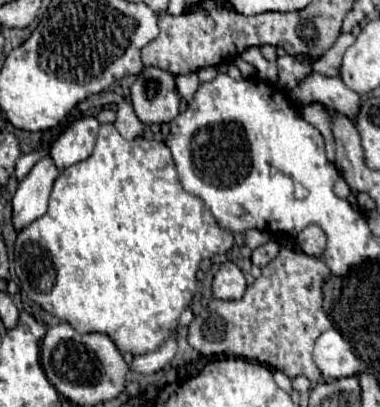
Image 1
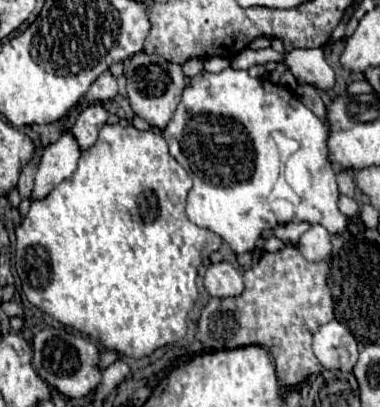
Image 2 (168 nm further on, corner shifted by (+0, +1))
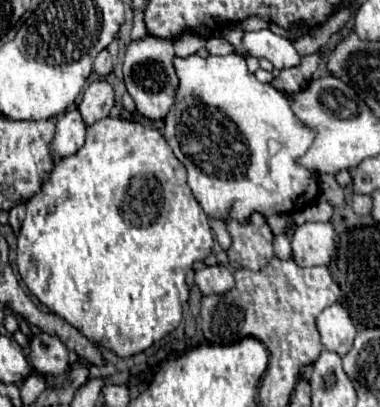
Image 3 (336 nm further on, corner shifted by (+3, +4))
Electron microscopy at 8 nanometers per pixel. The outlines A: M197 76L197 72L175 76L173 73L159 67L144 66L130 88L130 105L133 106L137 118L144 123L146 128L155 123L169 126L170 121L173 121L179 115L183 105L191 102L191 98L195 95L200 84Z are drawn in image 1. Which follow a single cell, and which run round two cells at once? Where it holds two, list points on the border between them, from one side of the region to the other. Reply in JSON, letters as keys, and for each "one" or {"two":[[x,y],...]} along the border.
{"A":{"two":[[176,76],[175,85],[179,99],[183,104]]}}

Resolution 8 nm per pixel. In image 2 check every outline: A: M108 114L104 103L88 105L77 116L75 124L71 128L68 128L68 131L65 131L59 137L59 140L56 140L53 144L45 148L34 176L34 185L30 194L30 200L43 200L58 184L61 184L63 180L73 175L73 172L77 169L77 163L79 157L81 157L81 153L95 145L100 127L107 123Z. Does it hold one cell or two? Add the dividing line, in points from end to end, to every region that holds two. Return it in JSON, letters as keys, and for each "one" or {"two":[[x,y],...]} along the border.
{"A":{"two":[[69,131],[75,141],[82,151]]}}

